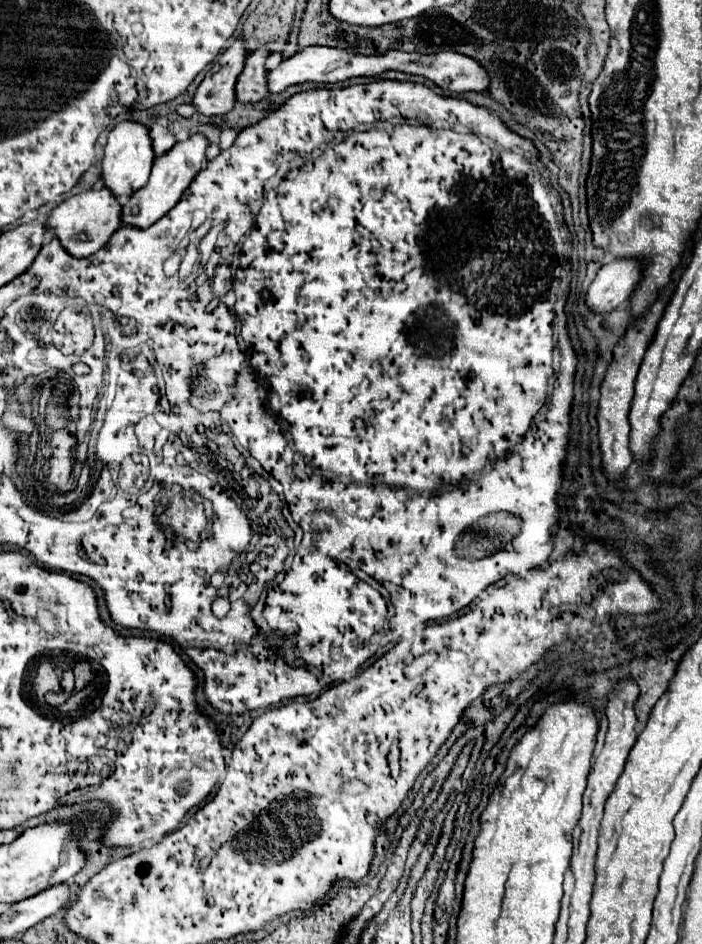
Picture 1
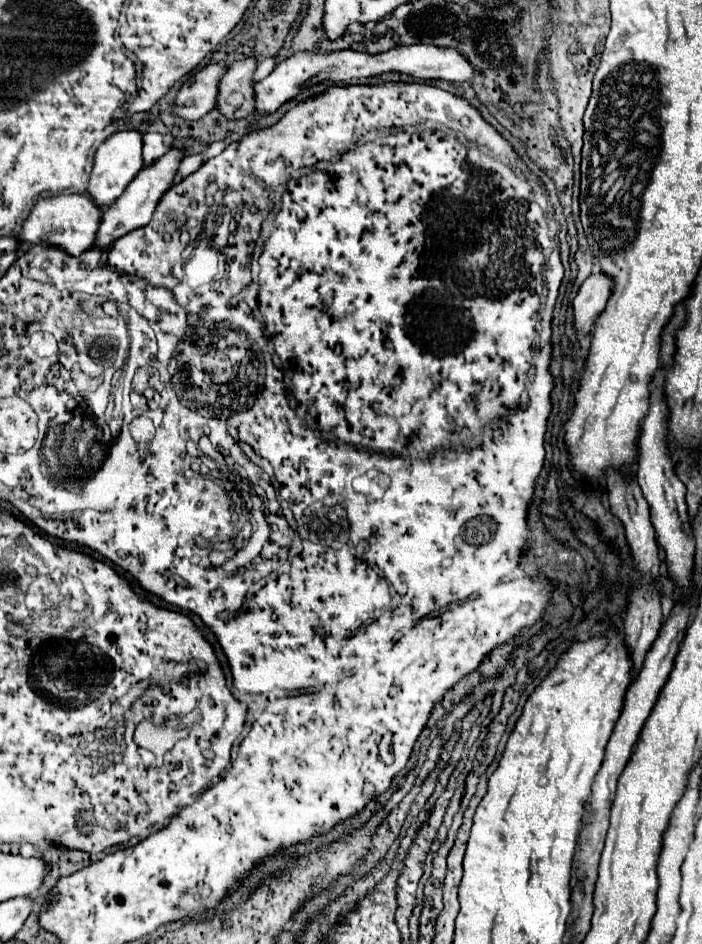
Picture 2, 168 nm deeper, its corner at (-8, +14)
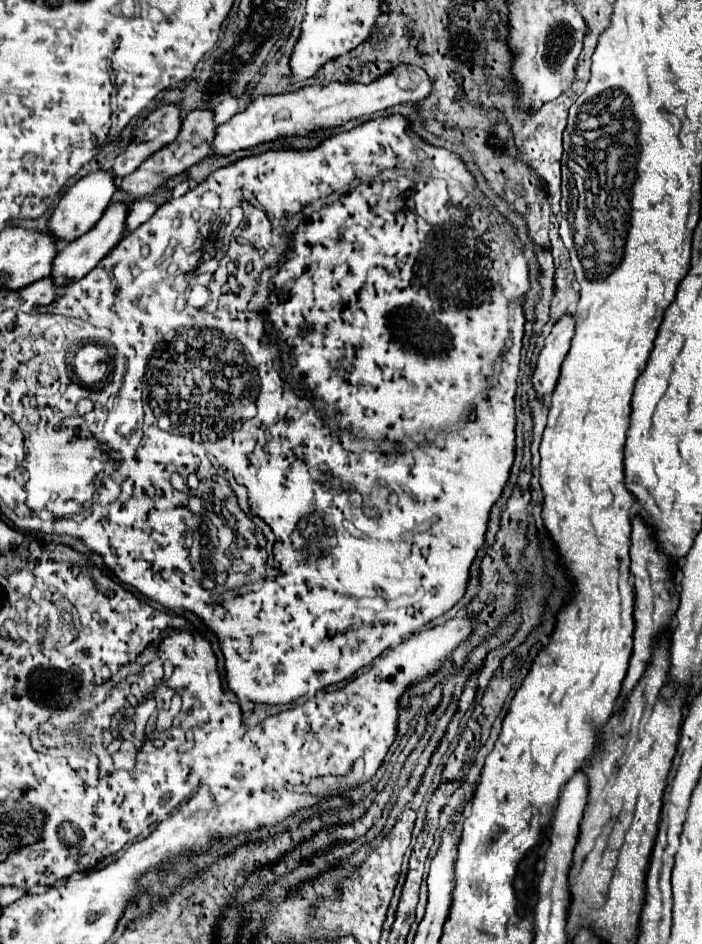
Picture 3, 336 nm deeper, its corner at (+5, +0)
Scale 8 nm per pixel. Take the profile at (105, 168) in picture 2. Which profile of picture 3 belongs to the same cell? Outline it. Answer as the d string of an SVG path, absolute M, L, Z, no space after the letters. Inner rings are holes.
M95 170L95 172L89 172L87 176L79 178L63 194L61 202L57 204L57 208L51 216L51 222L49 222L49 232L59 240L75 240L75 238L83 236L87 230L91 230L99 222L99 218L103 216L115 190L117 190L117 186L115 186L115 176L111 170Z

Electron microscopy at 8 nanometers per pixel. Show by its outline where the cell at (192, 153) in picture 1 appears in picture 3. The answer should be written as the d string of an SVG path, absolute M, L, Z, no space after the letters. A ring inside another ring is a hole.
M111 202L101 218L101 222L97 222L97 226L93 226L93 230L89 230L87 234L83 234L81 238L69 242L59 254L57 254L57 262L53 262L53 280L59 286L65 286L69 282L75 282L77 278L83 278L85 274L89 274L89 270L93 270L93 266L97 266L97 262L101 258L105 258L105 254L109 254L109 250L113 250L113 246L117 246L117 242L125 236L127 232L127 216L129 216L129 208L127 204L123 206L121 202Z

